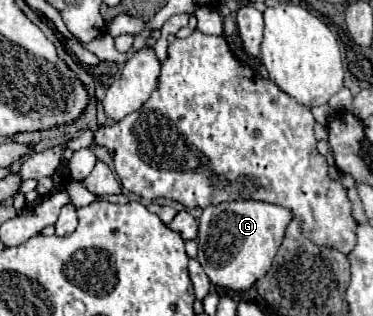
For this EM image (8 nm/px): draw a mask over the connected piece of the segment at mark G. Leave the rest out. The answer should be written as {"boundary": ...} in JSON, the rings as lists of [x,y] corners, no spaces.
{"boundary":[[[228,201],[206,207],[198,233],[198,261],[208,279],[216,287],[246,291],[272,265],[272,259],[284,239],[284,231],[292,221],[290,209],[262,201]]]}

